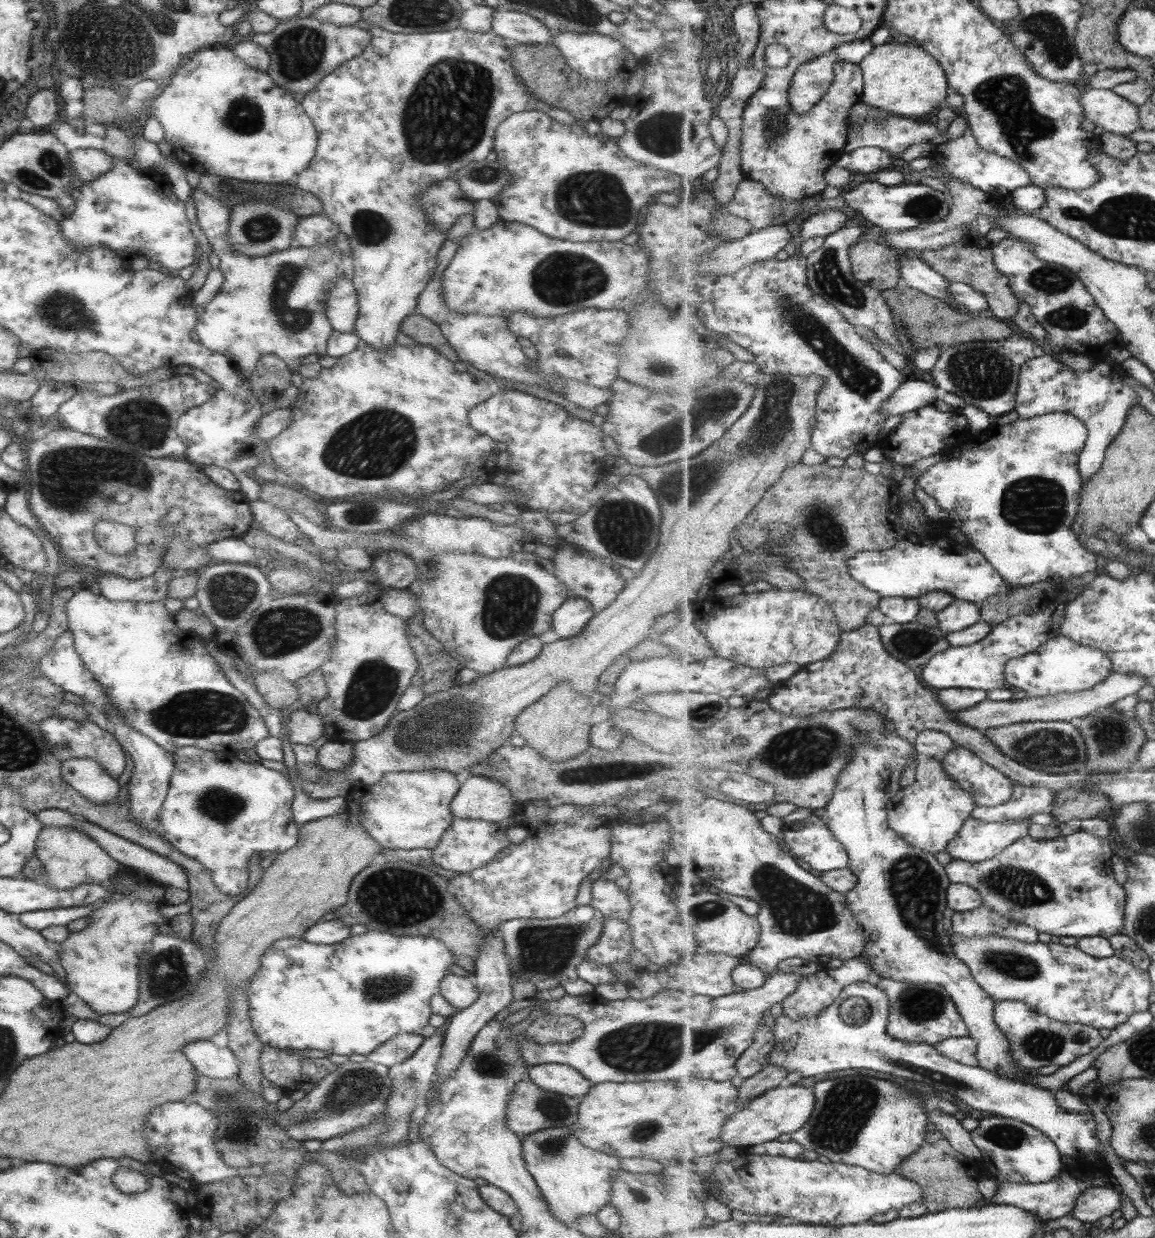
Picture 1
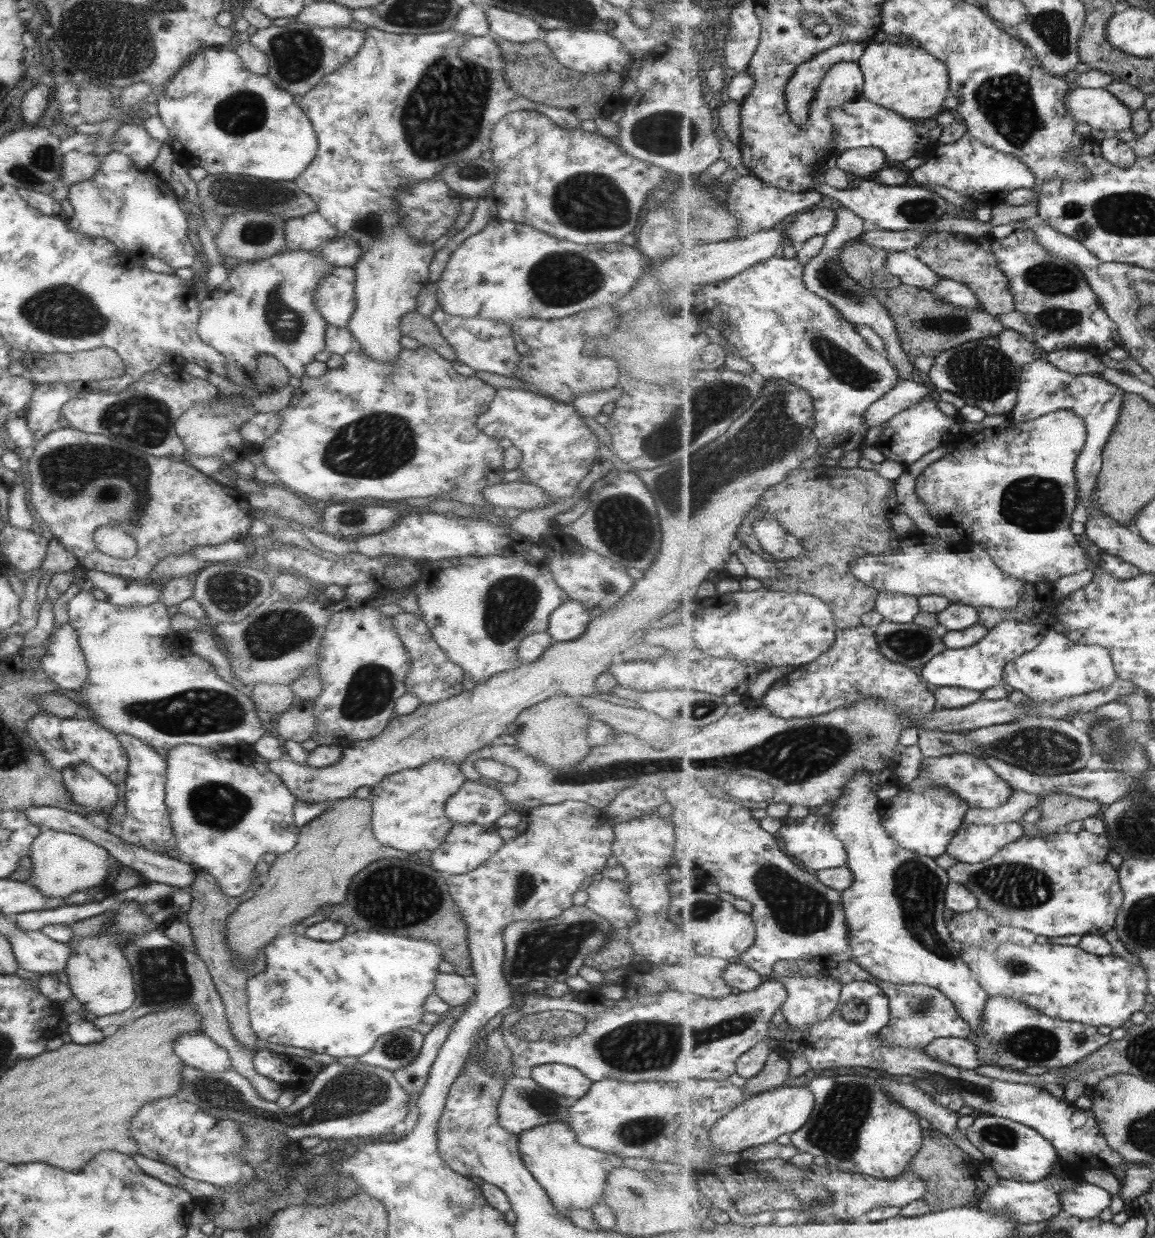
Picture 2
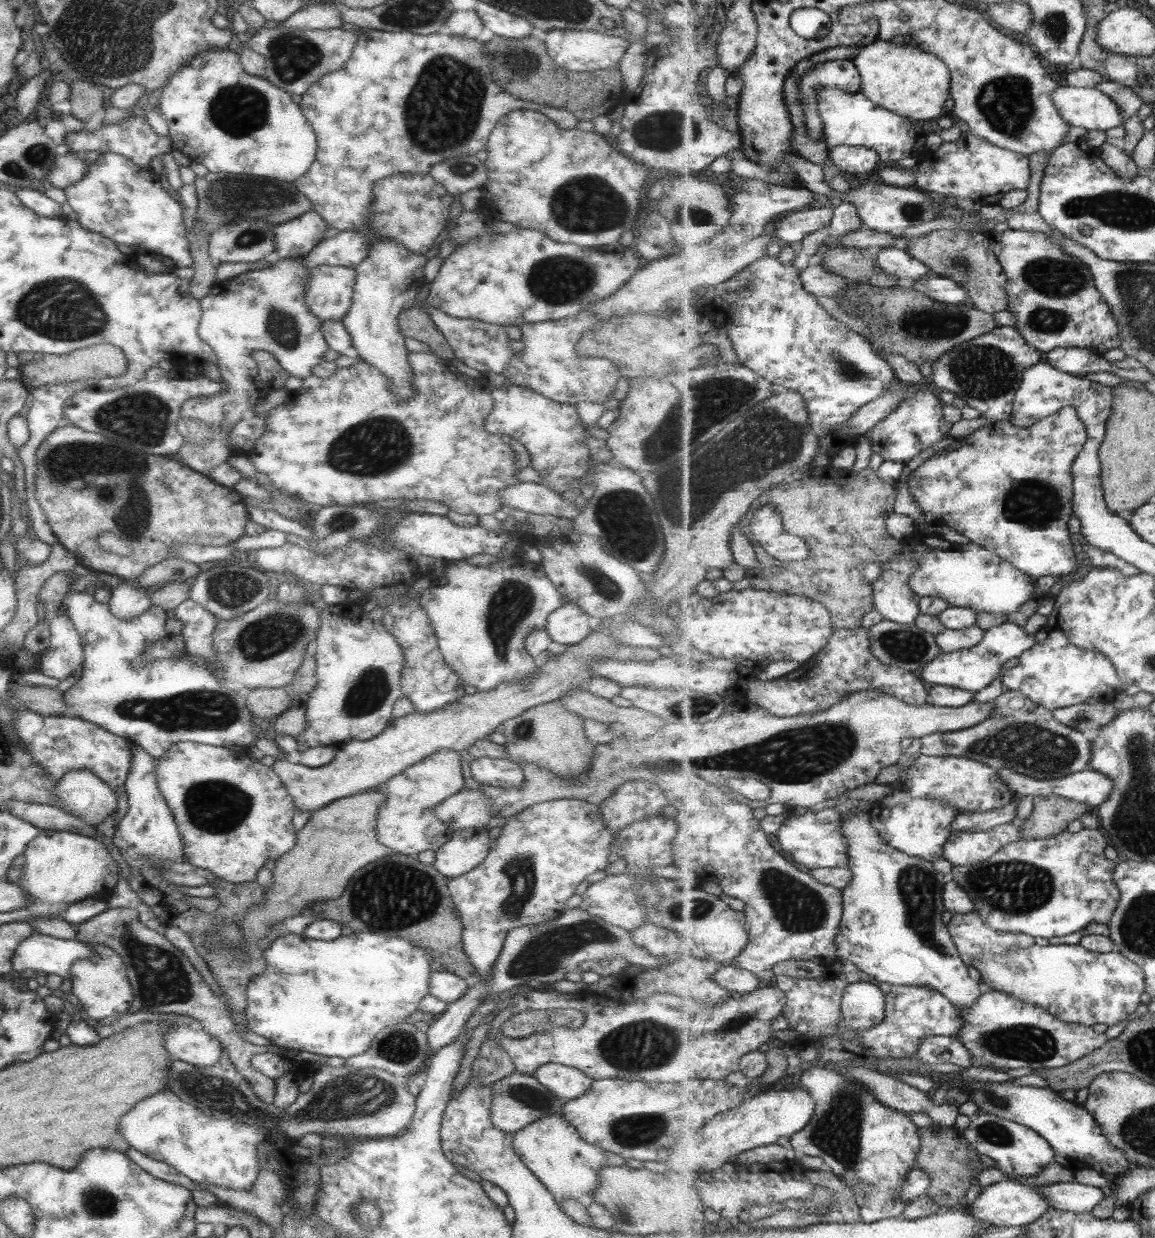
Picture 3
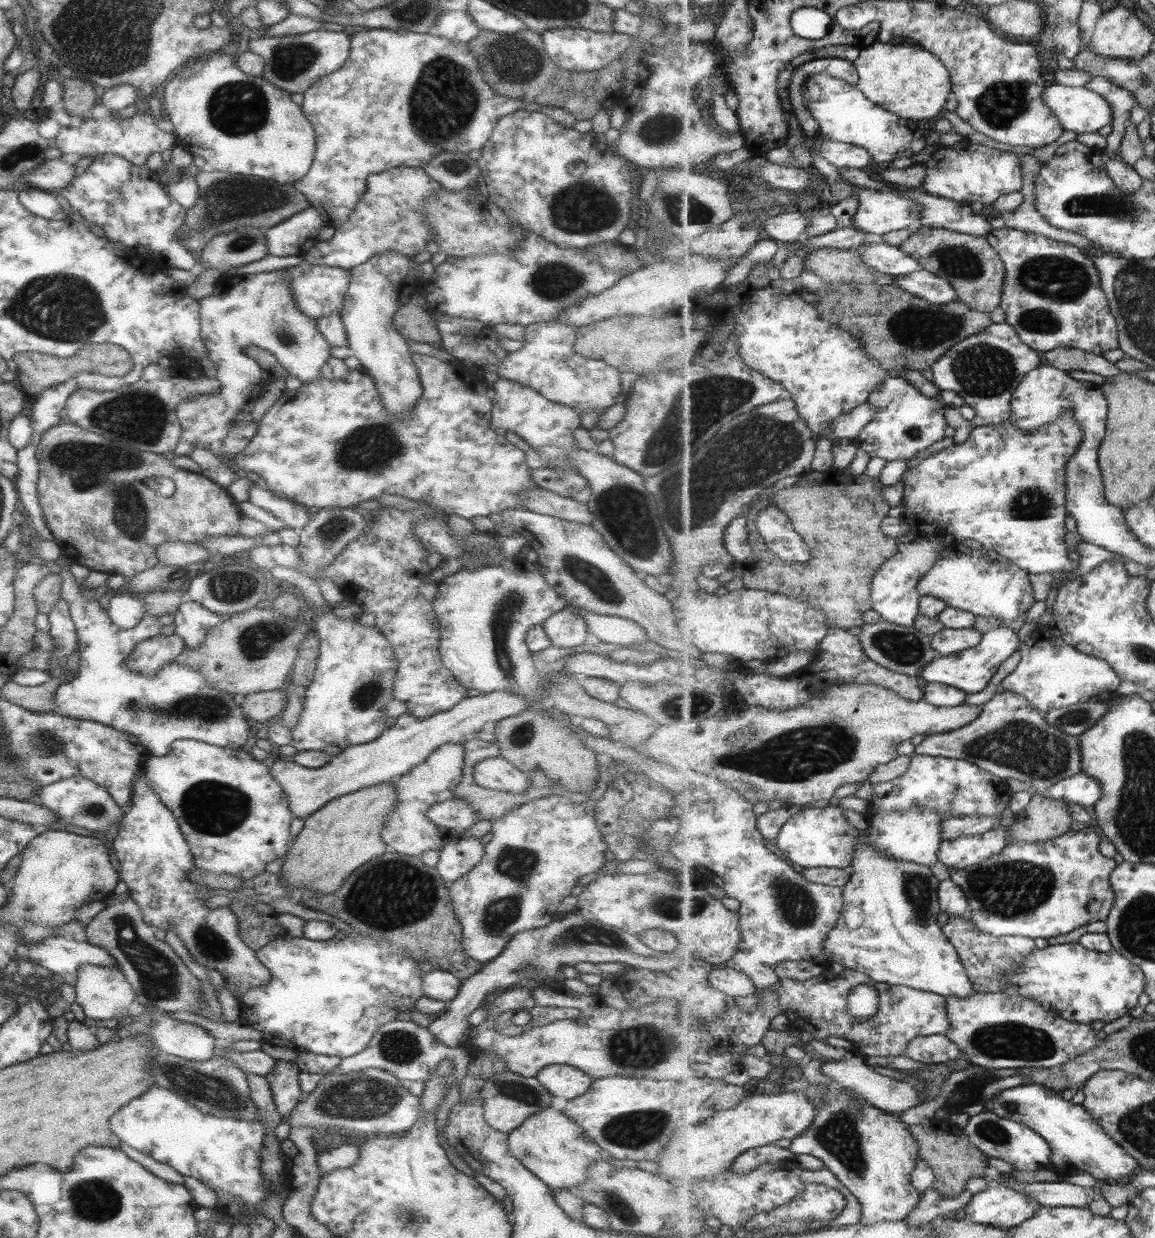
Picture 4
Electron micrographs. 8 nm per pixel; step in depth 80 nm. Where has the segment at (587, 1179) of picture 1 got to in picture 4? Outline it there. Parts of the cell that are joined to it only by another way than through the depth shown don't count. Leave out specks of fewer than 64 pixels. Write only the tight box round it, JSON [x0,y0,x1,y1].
[506,1107,612,1191]

